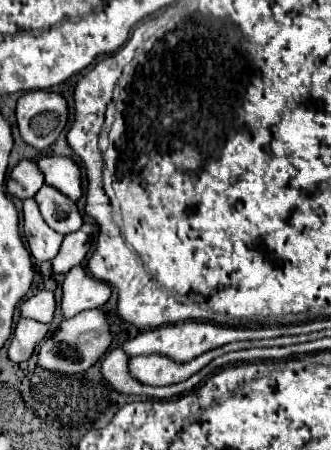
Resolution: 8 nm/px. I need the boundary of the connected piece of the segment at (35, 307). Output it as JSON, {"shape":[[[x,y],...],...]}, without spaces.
{"shape":[[[41,290],[31,298],[25,298],[21,304],[21,316],[33,318],[37,322],[51,322],[55,312],[55,298],[53,292]]]}

